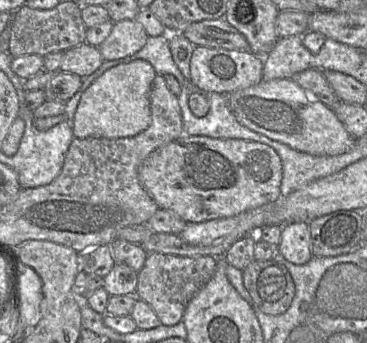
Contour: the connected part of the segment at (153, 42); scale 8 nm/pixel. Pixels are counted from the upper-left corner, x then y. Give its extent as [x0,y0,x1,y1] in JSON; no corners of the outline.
[117,31,208,96]

